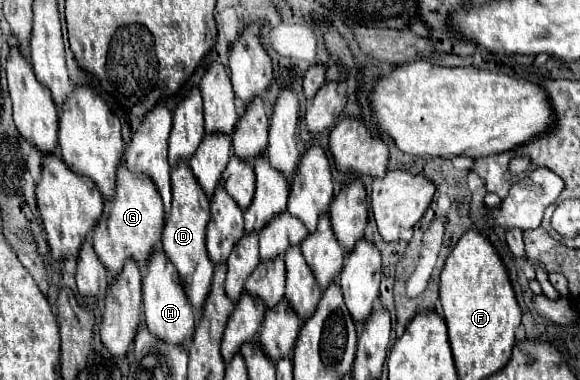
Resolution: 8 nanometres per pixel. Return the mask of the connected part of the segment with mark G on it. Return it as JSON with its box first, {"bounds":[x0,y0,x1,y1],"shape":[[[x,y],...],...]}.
{"bounds":[91,160,163,276],"shape":[[[121,160],[115,180],[115,194],[103,204],[103,214],[99,216],[99,222],[95,224],[91,234],[93,248],[111,276],[119,274],[127,258],[135,258],[139,266],[145,266],[151,250],[157,248],[161,242],[163,220],[163,202],[159,198],[159,190],[151,184],[151,178],[145,174],[131,172],[127,162]]]}

